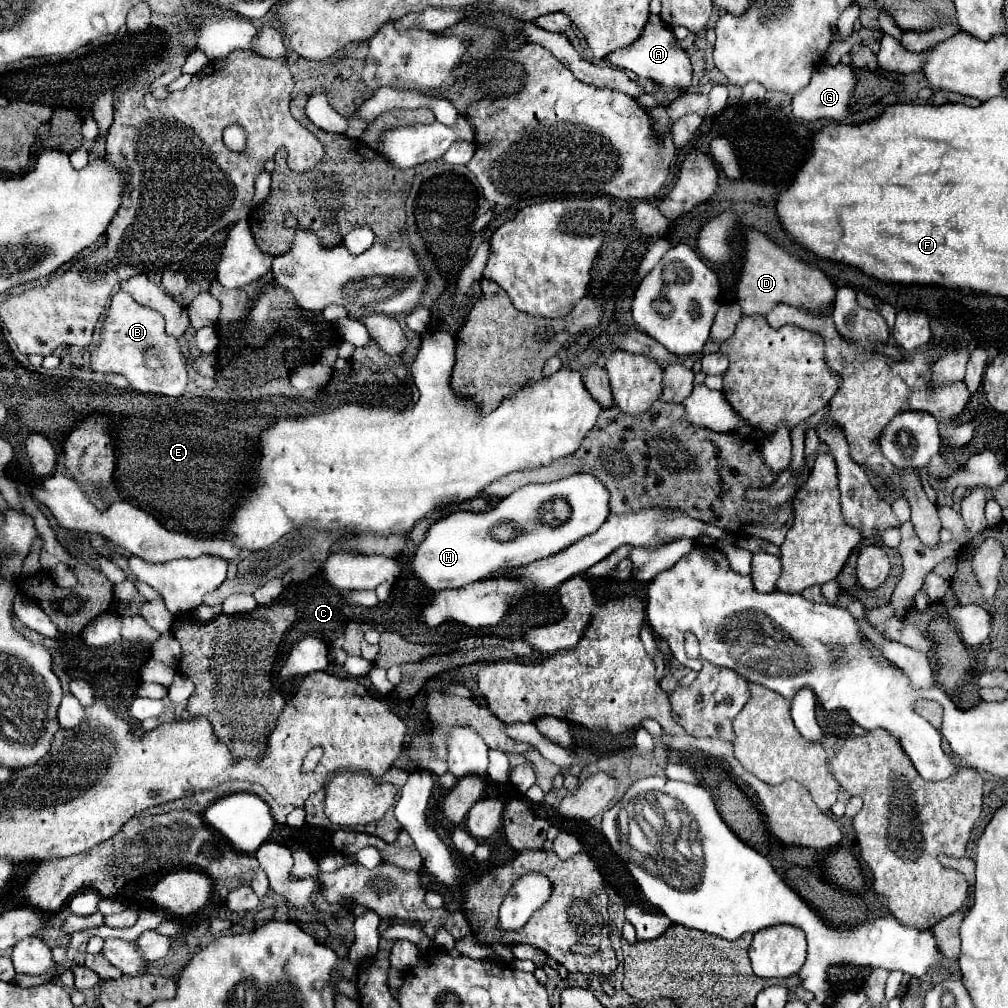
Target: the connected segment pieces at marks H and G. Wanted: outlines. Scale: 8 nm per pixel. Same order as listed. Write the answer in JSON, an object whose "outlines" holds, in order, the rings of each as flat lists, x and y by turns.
{"outlines":[[[579,473,545,485,525,485,501,499,489,513,455,511,427,531,425,541,417,547,411,571,429,589,441,591,547,559,595,533,611,513,609,497,607,487,595,475]],[[835,65,835,67,817,67,813,71,811,83,793,97,793,115,805,121,817,121,817,119,841,119,845,121,851,111,853,103,853,89,855,89,855,75,849,65]]]}

